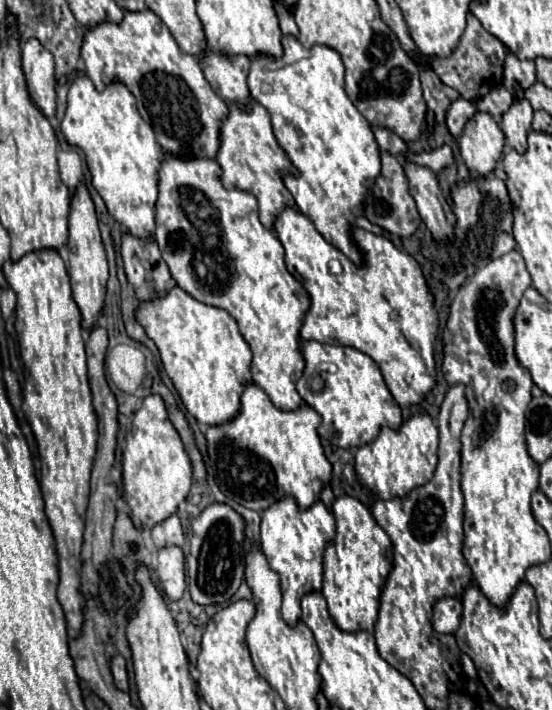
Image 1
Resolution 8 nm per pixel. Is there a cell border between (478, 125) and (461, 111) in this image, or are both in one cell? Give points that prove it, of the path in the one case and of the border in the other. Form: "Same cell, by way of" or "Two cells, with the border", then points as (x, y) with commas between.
Two cells, with the border (457, 140), (462, 136), (466, 123), (470, 119), (472, 119), (472, 117), (476, 114), (477, 110)

